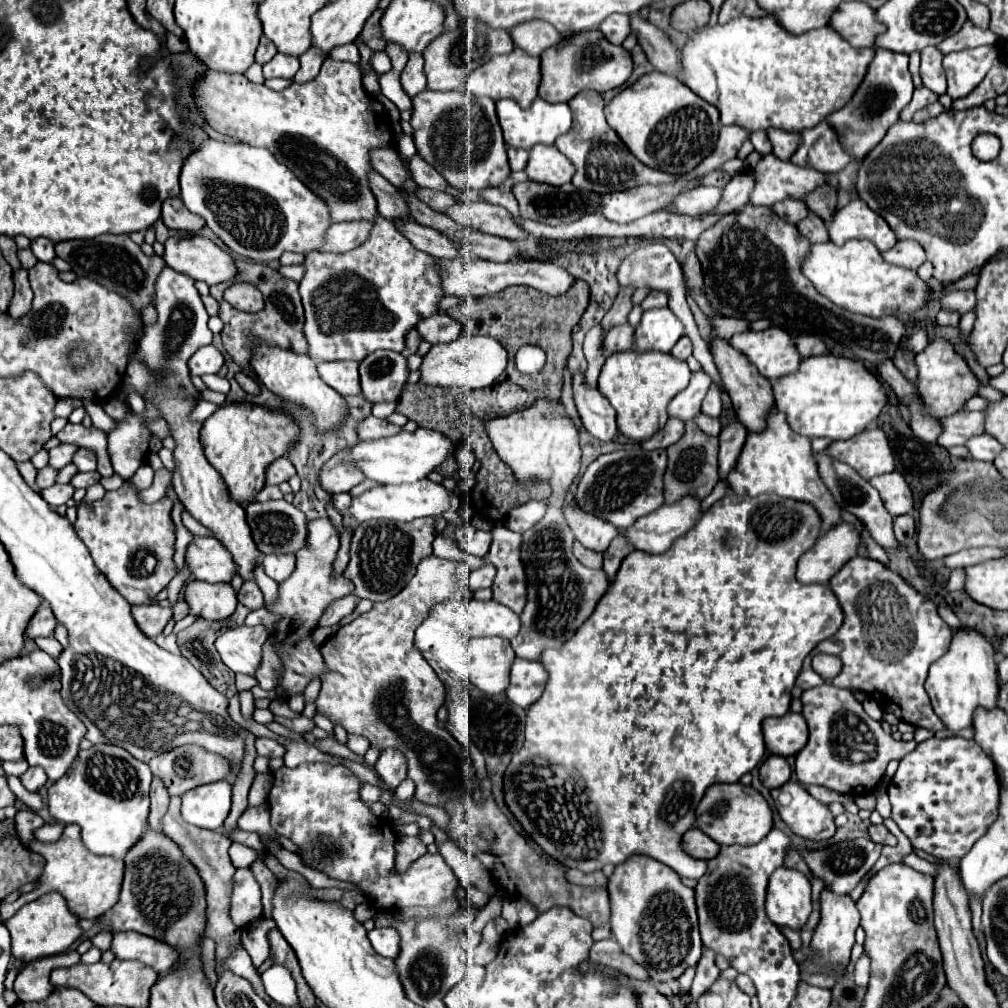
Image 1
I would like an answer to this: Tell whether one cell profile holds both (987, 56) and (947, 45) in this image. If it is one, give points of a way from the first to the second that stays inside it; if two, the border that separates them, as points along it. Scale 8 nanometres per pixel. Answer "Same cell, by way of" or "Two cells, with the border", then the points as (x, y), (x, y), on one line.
Two cells, with the border (944, 54), (975, 48), (981, 45), (992, 45), (997, 46), (998, 48), (1005, 49)

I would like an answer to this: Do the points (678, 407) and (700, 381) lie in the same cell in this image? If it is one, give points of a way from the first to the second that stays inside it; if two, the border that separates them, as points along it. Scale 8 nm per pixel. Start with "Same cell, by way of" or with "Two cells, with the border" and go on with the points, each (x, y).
Same cell, by way of (686, 395)

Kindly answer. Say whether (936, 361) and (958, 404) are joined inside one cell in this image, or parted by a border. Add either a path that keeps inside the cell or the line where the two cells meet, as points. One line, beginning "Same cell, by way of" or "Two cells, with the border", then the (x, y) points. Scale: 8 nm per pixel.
Same cell, by way of (946, 385)

